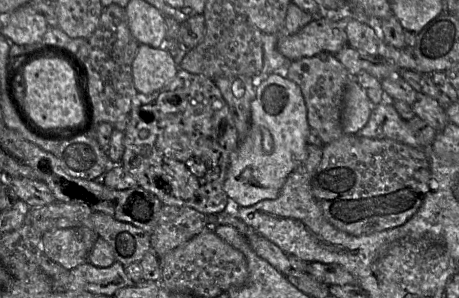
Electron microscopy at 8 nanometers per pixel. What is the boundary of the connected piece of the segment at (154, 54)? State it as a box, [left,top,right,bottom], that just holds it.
[132,44,178,94]

